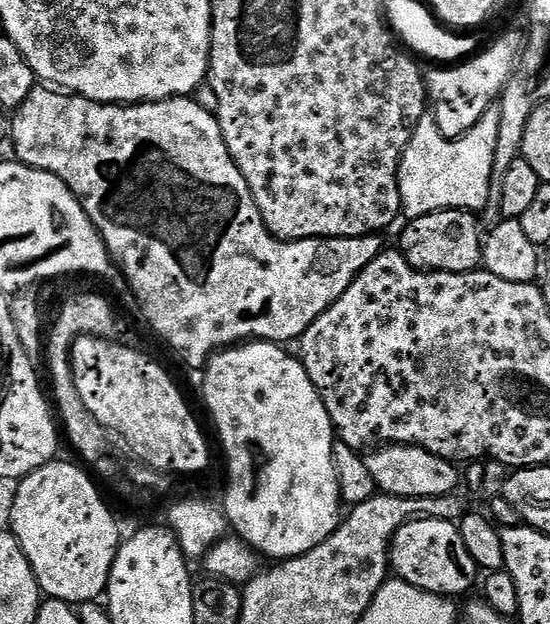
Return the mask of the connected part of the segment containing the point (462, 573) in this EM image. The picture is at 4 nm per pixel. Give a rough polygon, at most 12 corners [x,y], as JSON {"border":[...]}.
{"border":[[411,519],[389,567],[434,595],[463,595],[481,572],[450,519]]}

